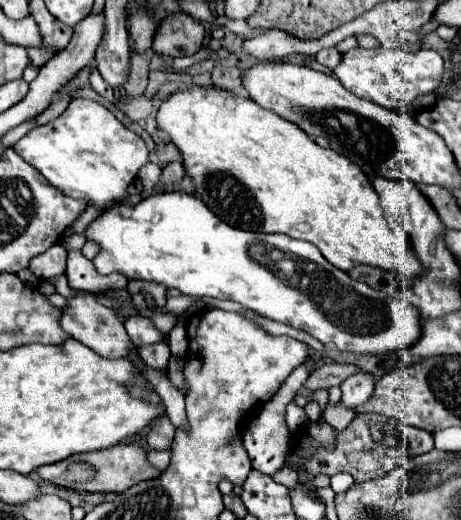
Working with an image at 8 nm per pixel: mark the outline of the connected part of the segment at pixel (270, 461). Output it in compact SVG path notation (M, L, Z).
M308 355L306 359L304 359L304 363L302 365L298 365L296 367L296 371L284 381L284 385L278 389L278 393L274 395L274 399L272 401L266 401L262 407L260 407L260 411L256 413L256 417L252 417L250 419L250 423L246 425L246 429L244 429L244 433L242 433L242 441L244 441L244 449L248 451L248 457L250 457L250 461L252 461L252 467L256 469L256 471L260 471L260 473L264 473L264 475L274 475L276 471L280 471L282 467L284 467L284 463L286 463L286 455L288 455L288 451L290 451L290 429L288 429L288 425L286 425L286 413L284 413L284 409L286 409L286 405L290 403L290 399L300 391L300 387L302 387L302 383L308 379L308 375L310 375L310 371L308 371L308 361L310 361L312 357Z

